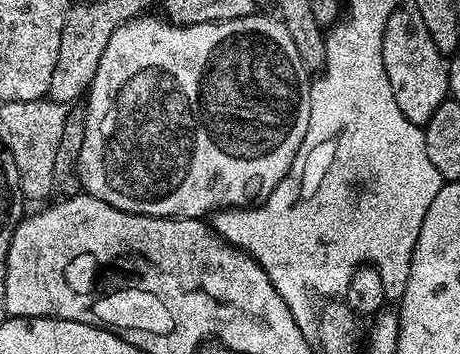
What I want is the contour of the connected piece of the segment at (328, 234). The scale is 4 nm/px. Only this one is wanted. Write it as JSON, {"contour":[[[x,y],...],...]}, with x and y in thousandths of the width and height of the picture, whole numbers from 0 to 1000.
{"contour":[[[722,121],[722,167],[704,167],[700,198],[676,226],[670,249],[674,263],[674,353],[665,353],[665,387],[657,387],[657,410],[648,421],[648,432],[639,444],[639,455],[630,466],[630,477],[622,489],[622,500],[613,500],[613,511],[589,540],[572,568],[559,571],[554,579],[537,585],[509,585],[467,599],[465,616],[459,621],[457,638],[489,686],[500,686],[509,698],[533,709],[537,720],[561,737],[561,749],[570,749],[570,760],[578,771],[578,782],[587,782],[587,794],[596,805],[596,816],[604,816],[604,828],[613,839],[613,850],[622,850],[622,862],[633,873],[639,907],[648,918],[648,929],[657,929],[657,941],[672,952],[685,949],[691,935],[691,856],[687,867],[687,833],[713,833],[704,839],[739,839],[750,831],[754,811],[761,805],[763,785],[778,754],[807,749],[815,754],[835,794],[835,831],[846,847],[867,847],[872,828],[883,816],[883,782],[891,782],[891,726],[900,715],[900,681],[909,681],[909,647],[917,647],[917,624],[926,624],[926,590],[935,590],[935,568],[943,568],[943,556],[952,556],[961,508],[952,477],[943,477],[943,466],[935,466],[935,444],[926,444],[926,410],[922,407],[922,373],[915,350],[896,347],[874,319],[874,308],[865,308],[865,285],[857,285],[857,251],[848,251],[848,229],[835,203],[835,181],[813,172],[809,158],[809,121]]]}

